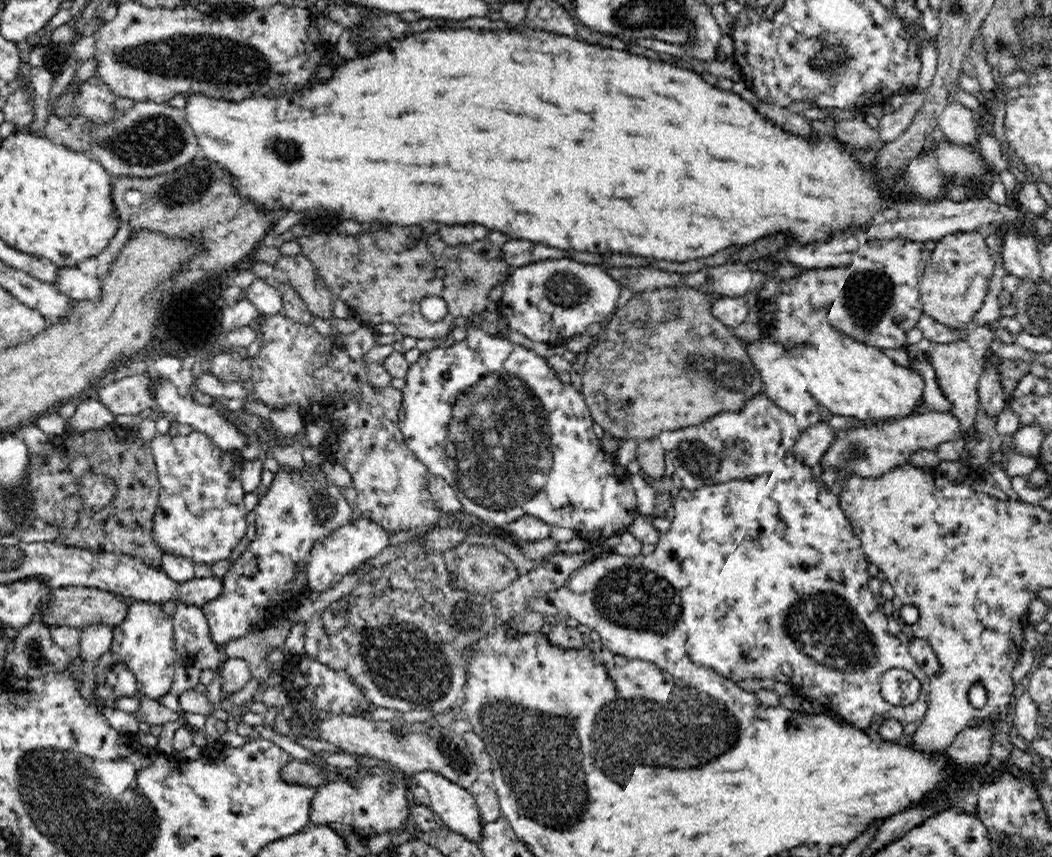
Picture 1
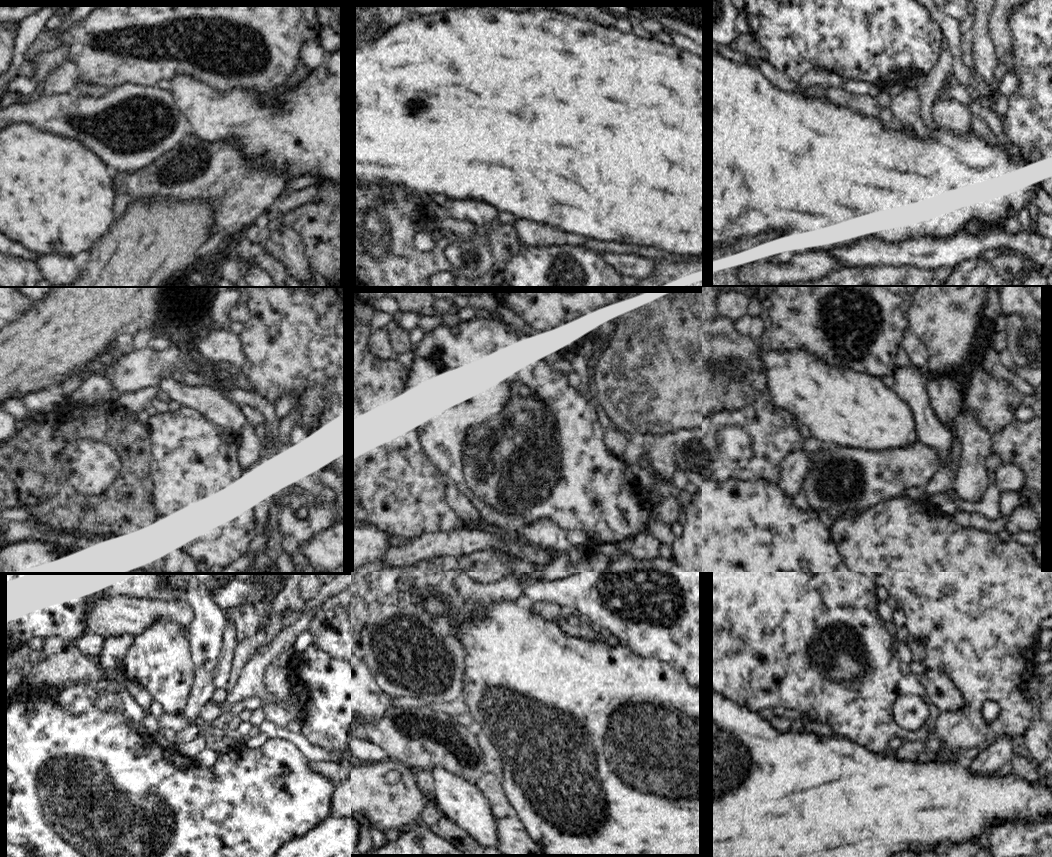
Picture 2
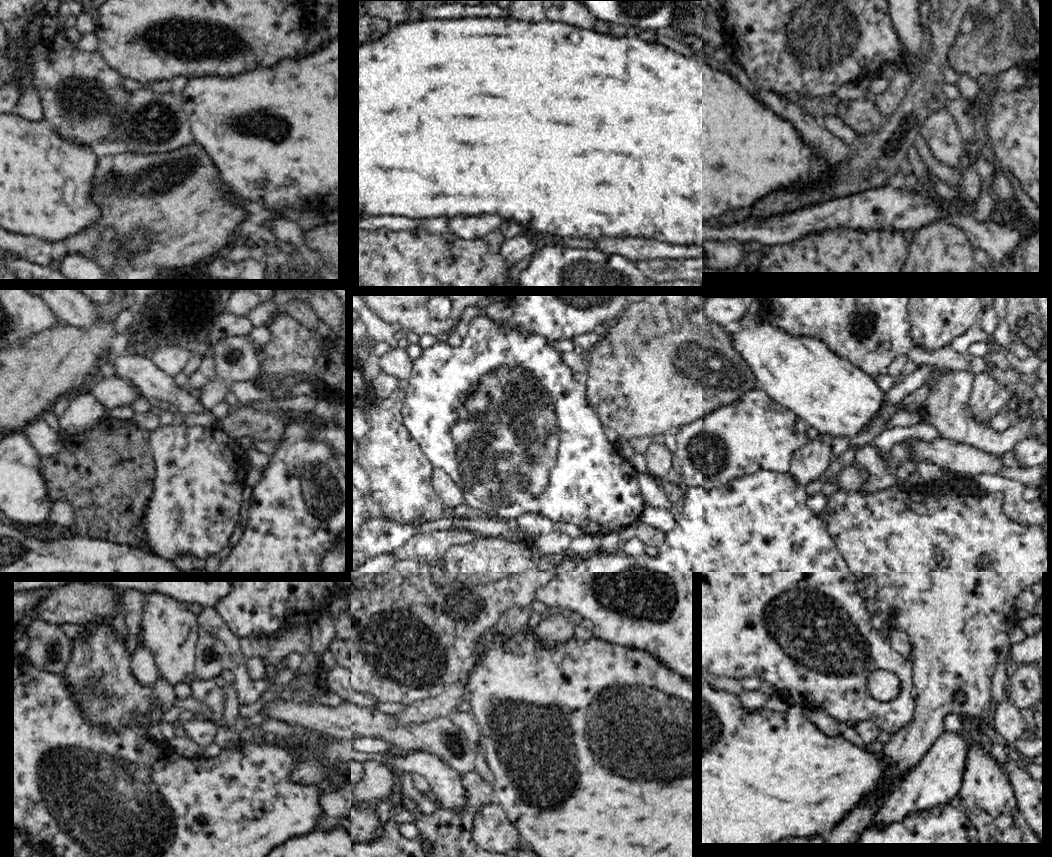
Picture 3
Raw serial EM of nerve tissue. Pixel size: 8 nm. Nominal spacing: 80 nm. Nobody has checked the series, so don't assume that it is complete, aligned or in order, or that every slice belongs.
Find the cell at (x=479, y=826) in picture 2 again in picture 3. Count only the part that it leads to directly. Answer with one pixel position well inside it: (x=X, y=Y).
(x=446, y=784)

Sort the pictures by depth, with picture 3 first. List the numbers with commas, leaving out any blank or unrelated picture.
3, 1, 2

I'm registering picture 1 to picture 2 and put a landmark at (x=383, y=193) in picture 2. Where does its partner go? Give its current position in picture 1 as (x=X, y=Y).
(x=379, y=216)

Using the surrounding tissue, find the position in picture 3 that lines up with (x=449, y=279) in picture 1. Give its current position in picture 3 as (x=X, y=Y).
(x=463, y=268)

